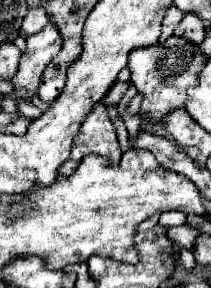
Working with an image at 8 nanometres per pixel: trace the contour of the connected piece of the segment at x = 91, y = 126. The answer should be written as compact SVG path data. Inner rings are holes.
M96 103L92 111L86 115L78 135L74 137L70 161L64 165L62 173L70 175L82 161L82 157L88 153L102 155L108 161L114 161L114 165L118 165L118 159L122 157L116 139L116 127L108 117L108 109L102 103Z

